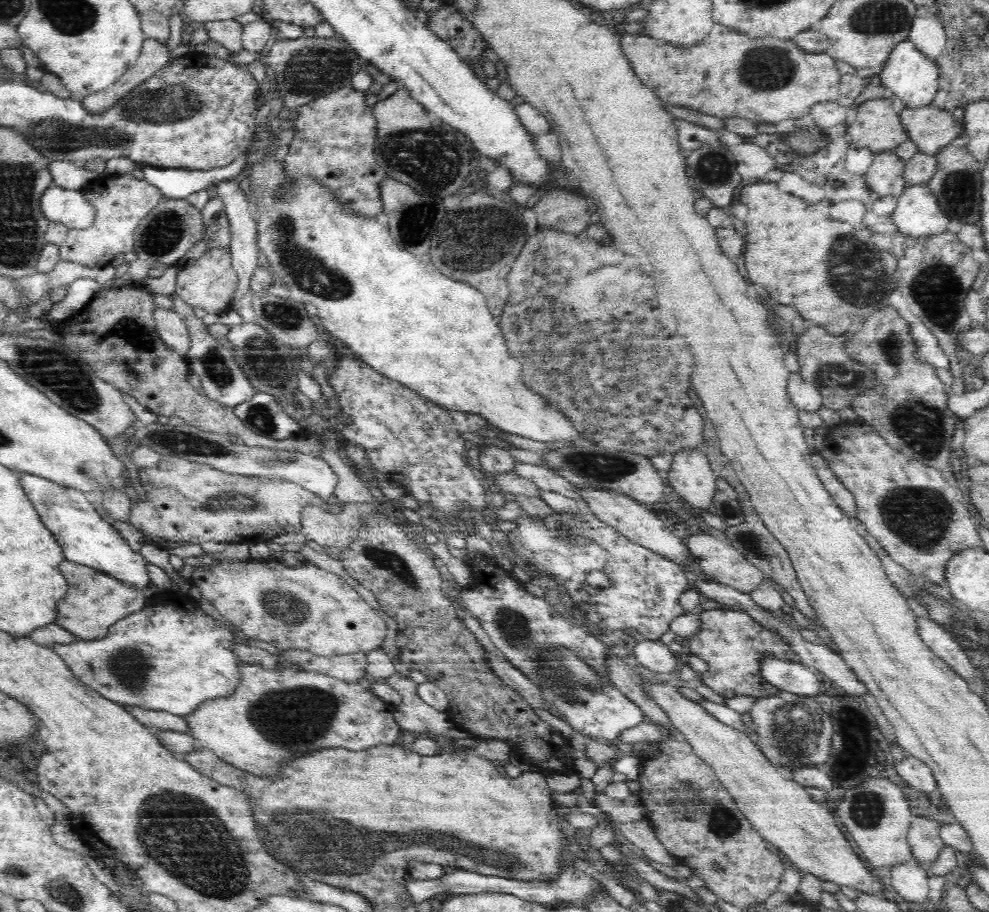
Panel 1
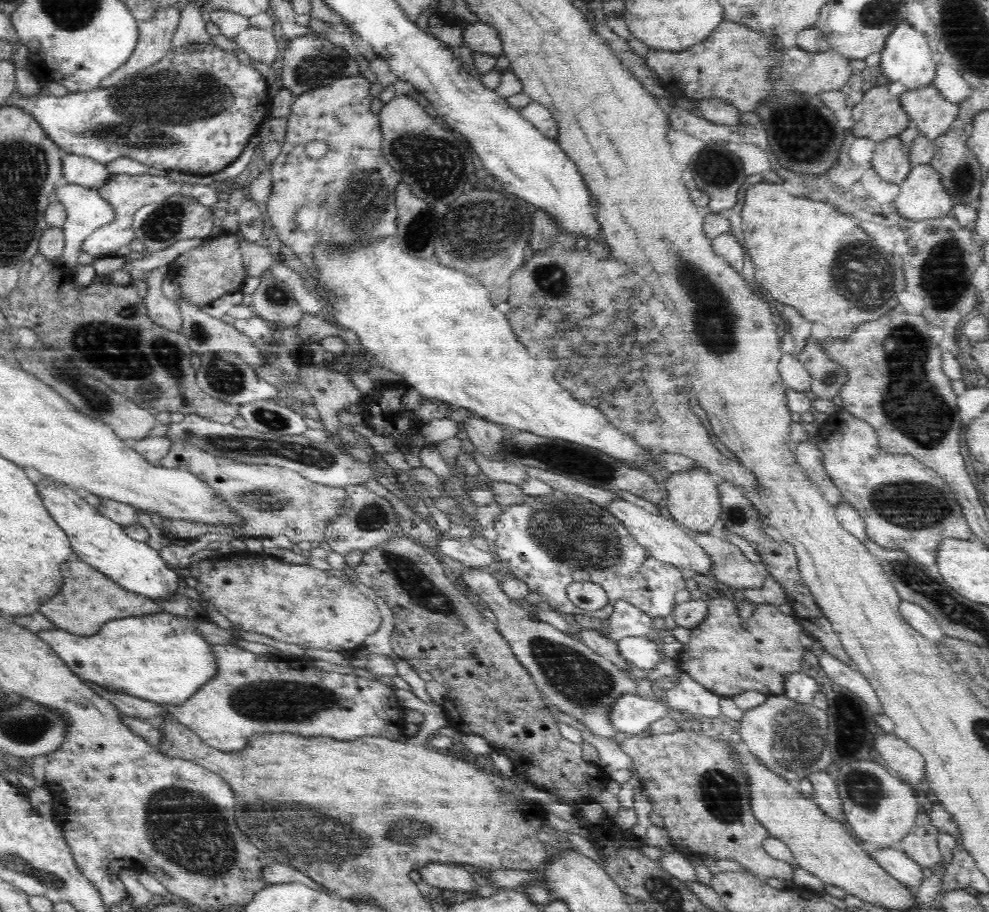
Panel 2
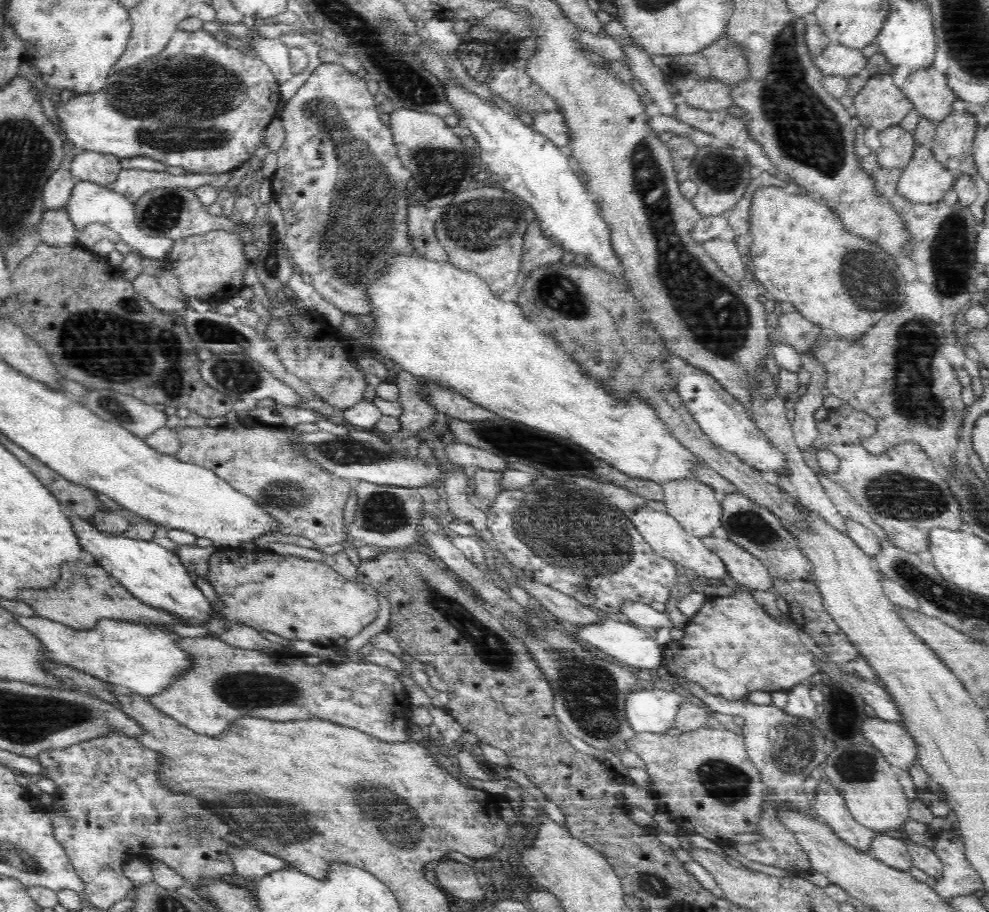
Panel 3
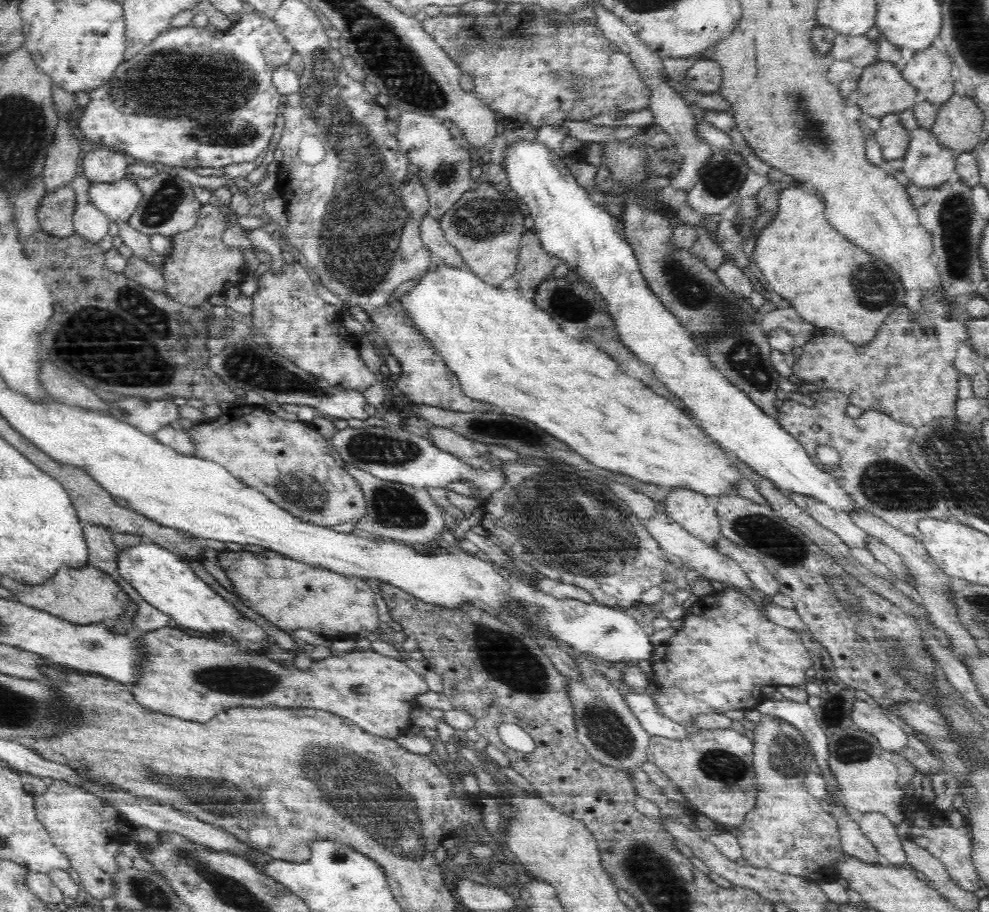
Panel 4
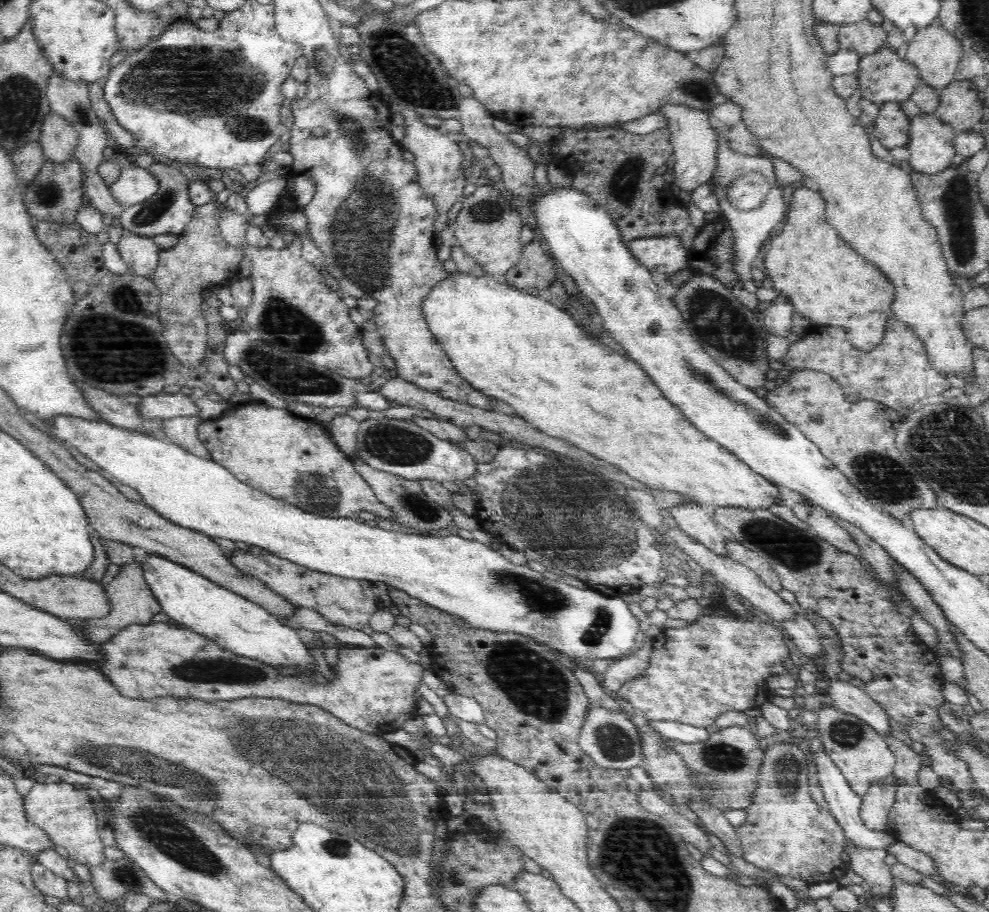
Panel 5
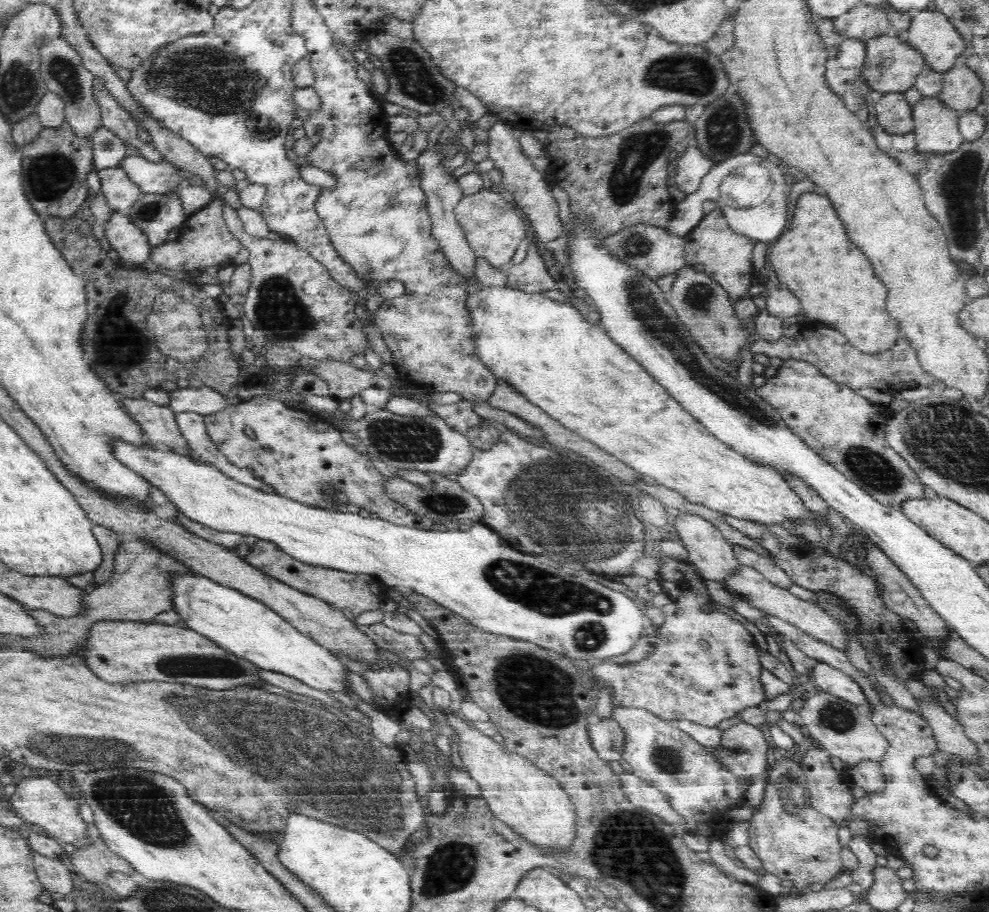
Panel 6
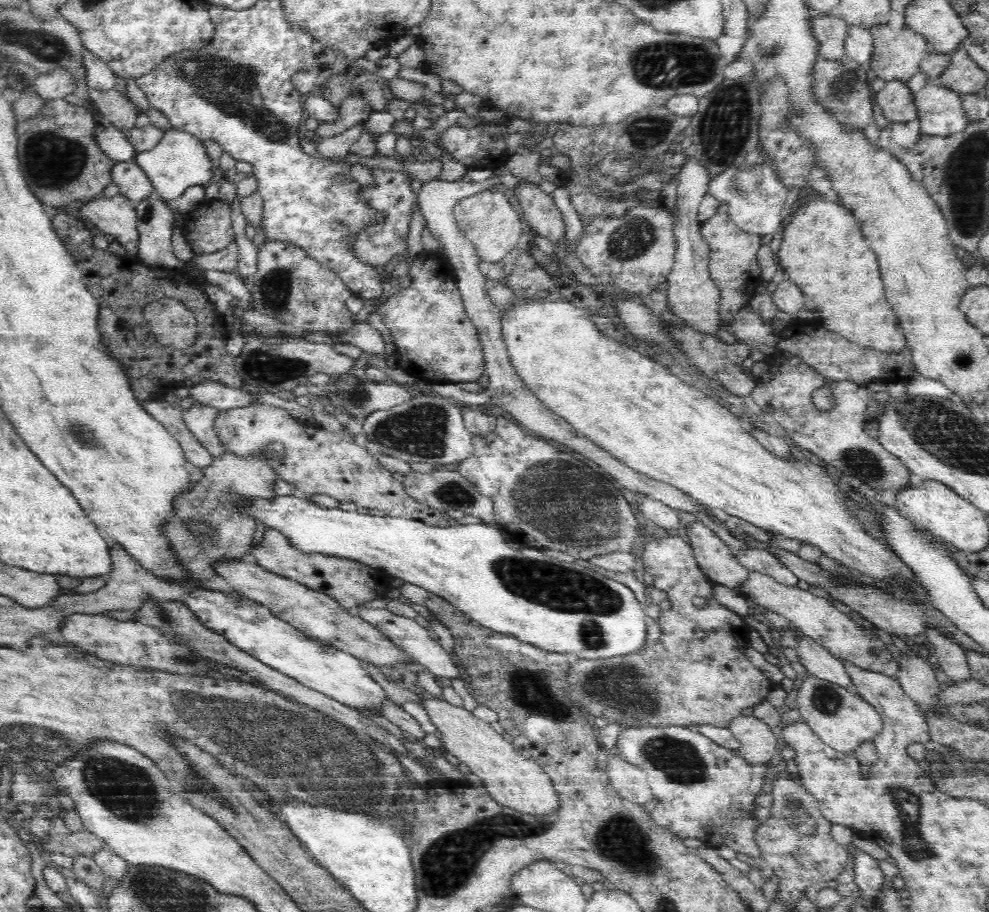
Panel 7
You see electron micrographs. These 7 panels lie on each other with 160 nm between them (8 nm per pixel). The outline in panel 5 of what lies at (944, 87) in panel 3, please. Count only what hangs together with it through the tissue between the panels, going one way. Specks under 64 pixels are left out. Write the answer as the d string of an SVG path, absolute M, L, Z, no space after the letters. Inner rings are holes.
M943 26L917 29L914 40L908 43L906 58L920 73L921 82L942 90L954 82L963 44Z

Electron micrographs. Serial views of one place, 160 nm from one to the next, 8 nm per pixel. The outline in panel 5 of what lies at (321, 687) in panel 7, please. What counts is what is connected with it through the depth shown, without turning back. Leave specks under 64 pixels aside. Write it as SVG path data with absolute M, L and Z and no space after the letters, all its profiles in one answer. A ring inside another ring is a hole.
M156 553L144 554L143 575L151 588L161 610L179 626L192 628L202 636L214 641L218 646L233 653L262 660L273 667L292 666L292 668L314 668L304 642L298 638L294 629L286 628L264 607L244 600L242 595L220 588L204 575L190 570L184 565L172 562Z

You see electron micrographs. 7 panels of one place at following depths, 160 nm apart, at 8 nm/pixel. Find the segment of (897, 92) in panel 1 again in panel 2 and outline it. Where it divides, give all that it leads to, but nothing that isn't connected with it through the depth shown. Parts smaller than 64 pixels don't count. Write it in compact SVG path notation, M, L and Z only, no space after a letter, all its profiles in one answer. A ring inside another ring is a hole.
M906 20L898 23L881 53L881 71L889 82L902 82L907 90L918 90L933 82L937 65L937 57L929 39L921 33L921 30L911 27Z

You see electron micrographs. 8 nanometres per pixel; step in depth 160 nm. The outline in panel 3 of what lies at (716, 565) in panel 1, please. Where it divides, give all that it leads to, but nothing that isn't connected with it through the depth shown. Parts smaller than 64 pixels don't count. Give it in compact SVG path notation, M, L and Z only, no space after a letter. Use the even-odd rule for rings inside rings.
M710 536L702 538L701 541L724 561L729 583L762 591L773 589L773 577L768 569L747 550L729 539Z

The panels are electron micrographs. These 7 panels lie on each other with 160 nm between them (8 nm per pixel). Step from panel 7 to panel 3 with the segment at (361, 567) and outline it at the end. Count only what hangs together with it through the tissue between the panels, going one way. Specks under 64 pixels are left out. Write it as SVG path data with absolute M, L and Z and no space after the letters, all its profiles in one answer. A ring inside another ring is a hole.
M239 546L218 549L210 557L207 581L221 602L217 608L228 623L245 624L260 631L268 630L288 640L308 640L322 646L336 646L350 640L372 624L380 610L376 596L367 594L356 582L336 573L324 562L279 555L261 548L253 551Z

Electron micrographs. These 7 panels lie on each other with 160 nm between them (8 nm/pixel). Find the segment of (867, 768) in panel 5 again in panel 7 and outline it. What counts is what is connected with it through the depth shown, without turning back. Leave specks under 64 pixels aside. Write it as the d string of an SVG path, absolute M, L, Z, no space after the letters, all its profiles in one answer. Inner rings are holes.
M814 675L799 683L796 714L808 723L820 741L840 752L855 752L860 744L872 743L882 733L882 717L856 692Z

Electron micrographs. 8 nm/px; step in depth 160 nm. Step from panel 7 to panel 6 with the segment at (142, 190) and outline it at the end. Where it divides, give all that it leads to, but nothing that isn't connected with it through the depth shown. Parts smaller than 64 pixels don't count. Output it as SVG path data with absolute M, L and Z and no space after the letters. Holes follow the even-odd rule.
M112 167L97 172L101 180L101 192L111 210L119 210L128 214L129 210L144 195L141 190L128 178L121 167Z

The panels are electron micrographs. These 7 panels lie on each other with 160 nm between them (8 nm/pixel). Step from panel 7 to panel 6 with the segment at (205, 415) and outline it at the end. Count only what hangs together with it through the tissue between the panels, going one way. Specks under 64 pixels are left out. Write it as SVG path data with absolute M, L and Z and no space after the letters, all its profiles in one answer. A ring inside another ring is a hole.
M196 412L177 413L176 422L182 436L186 439L187 445L194 452L194 455L200 456L202 463L212 465L218 468L236 482L250 486L256 490L274 493L274 489L261 479L254 477L248 468L238 468L230 463L226 456L218 451L217 446L209 439L205 429L204 417Z

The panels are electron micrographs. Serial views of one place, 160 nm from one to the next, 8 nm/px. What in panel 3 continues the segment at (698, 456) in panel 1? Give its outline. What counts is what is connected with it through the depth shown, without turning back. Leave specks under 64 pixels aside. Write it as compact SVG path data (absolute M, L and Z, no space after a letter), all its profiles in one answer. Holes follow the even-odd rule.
M672 481L662 484L667 514L672 516L684 531L697 538L710 537L714 529L721 526L723 516L719 495L702 482L696 481Z

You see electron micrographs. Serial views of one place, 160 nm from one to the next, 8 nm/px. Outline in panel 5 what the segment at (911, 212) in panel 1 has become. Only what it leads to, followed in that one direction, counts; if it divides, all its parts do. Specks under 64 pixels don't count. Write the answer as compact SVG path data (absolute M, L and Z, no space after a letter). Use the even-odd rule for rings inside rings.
M922 113L911 121L908 164L922 174L938 174L956 158L955 130L935 114Z

